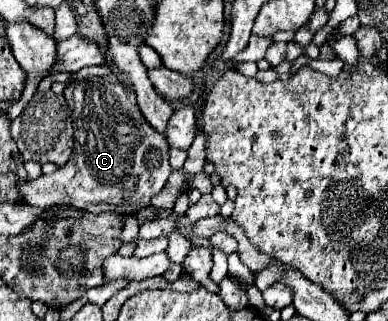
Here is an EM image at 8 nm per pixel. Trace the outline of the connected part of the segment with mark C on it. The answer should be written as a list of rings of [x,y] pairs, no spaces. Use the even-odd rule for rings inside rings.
[[[116,76],[76,80],[65,88],[63,95],[72,106],[72,160],[50,176],[40,176],[32,182],[18,182],[26,202],[40,208],[68,204],[92,214],[132,214],[150,206],[150,200],[162,190],[172,172],[166,138],[146,124],[138,106],[130,104],[126,88]]]

